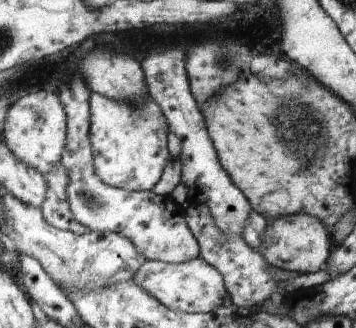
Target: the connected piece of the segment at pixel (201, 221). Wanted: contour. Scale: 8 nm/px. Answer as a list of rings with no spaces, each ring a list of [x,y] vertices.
[[[189,202],[184,212],[189,227],[193,230],[193,234],[197,236],[197,242],[200,244],[201,254],[199,257],[212,264],[224,276],[225,286],[229,290],[234,307],[259,308],[271,293],[280,288],[286,291],[288,295],[292,295],[324,285],[328,280],[334,279],[327,269],[322,268],[311,274],[300,274],[287,281],[276,281],[268,272],[268,267],[272,266],[260,255],[260,252],[253,250],[242,236],[224,233],[218,227],[210,208],[205,203],[192,204]]]

